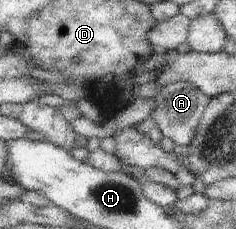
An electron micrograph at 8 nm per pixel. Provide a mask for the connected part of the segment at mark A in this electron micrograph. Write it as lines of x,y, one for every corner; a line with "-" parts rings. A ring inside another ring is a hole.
178,81
161,87
153,99
155,108
151,116
156,120
161,134
172,139
176,145
184,148
190,146
211,97
201,93
192,83

